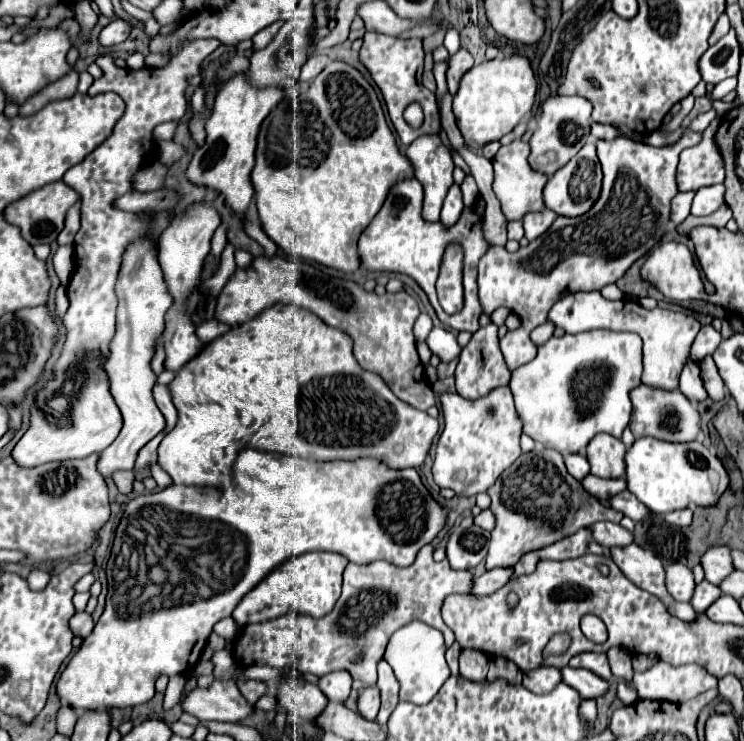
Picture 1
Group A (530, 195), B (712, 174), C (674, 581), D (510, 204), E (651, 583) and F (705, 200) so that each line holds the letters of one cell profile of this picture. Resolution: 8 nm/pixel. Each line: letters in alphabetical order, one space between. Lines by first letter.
A D
B
C
E
F

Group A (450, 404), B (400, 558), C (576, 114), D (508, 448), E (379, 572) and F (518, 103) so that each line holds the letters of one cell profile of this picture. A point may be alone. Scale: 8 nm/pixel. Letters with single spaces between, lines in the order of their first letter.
A D
B
C
E
F

